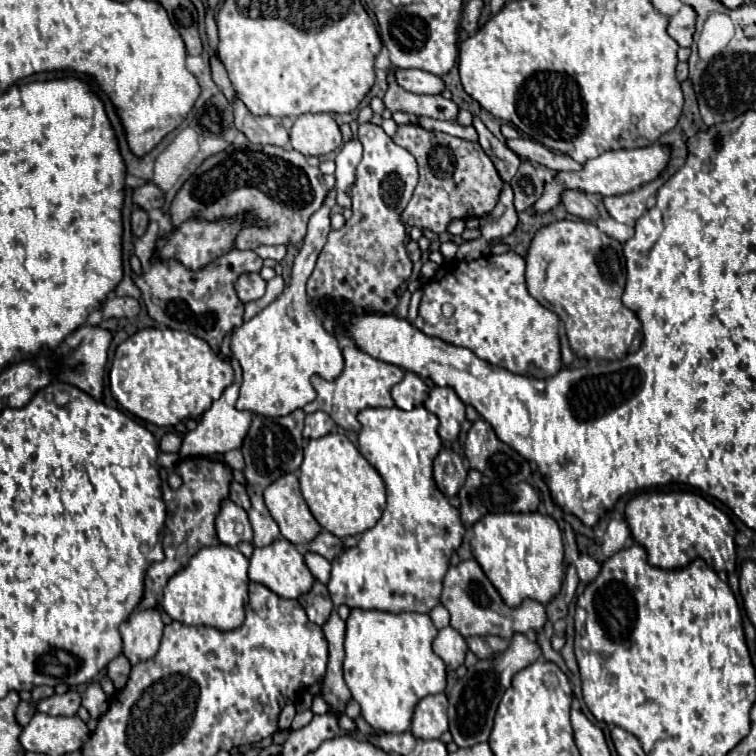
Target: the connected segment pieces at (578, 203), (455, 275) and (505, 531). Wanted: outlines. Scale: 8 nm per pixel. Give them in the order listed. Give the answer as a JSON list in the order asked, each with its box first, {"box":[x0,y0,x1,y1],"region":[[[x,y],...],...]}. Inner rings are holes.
[{"box":[563,190,599,222],"region":[[[567,190],[563,194],[563,206],[569,214],[573,216],[579,216],[583,220],[589,220],[589,222],[595,222],[599,218],[599,210],[597,206],[589,200],[589,196],[585,192],[579,192],[579,190]]]},{"box":[413,252,561,378],"region":[[[515,252],[505,254],[487,254],[477,260],[451,260],[443,264],[435,276],[425,284],[423,298],[419,304],[419,314],[413,322],[421,332],[437,336],[455,346],[473,350],[481,360],[487,360],[495,366],[505,366],[505,370],[529,378],[551,378],[555,376],[561,362],[559,348],[559,316],[549,308],[541,306],[525,286],[525,260]]]},{"box":[473,512,565,606],"region":[[[539,512],[487,514],[473,524],[473,558],[507,606],[521,606],[527,598],[545,606],[559,594],[565,578],[563,545],[557,522]]]}]

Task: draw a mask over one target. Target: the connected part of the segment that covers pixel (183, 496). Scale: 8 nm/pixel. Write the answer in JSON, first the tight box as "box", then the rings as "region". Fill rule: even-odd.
{"box":[137,458,231,608],"region":[[[185,458],[177,464],[175,472],[181,476],[183,484],[177,490],[171,490],[167,484],[167,468],[163,468],[163,500],[167,504],[167,522],[165,522],[165,538],[163,538],[163,550],[165,560],[155,562],[147,568],[145,574],[145,592],[137,608],[153,608],[163,598],[163,588],[169,582],[169,578],[183,570],[193,554],[197,554],[205,546],[217,546],[217,534],[215,534],[215,516],[219,512],[221,500],[229,496],[229,482],[231,482],[231,470],[229,466],[215,462],[211,458]]]}

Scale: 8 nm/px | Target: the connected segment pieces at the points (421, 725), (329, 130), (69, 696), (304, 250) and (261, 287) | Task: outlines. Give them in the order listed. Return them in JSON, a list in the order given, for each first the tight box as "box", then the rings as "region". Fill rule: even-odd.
[{"box":[409,694,447,740],"region":[[[433,694],[421,698],[413,710],[409,732],[423,740],[441,738],[441,734],[447,732],[447,696]]]},{"box":[291,114,341,156],"region":[[[303,114],[291,128],[291,146],[303,156],[325,156],[341,144],[341,130],[331,114]]]},{"box":[35,690,81,716],"region":[[[67,690],[65,694],[53,694],[41,702],[35,702],[37,712],[47,714],[61,714],[61,716],[75,716],[81,708],[81,694],[77,690]]]},{"box":[231,188,343,416],"region":[[[337,188],[327,194],[323,206],[309,218],[307,236],[293,264],[291,284],[277,300],[273,300],[249,322],[239,326],[231,336],[231,354],[243,368],[237,410],[249,410],[263,416],[287,416],[315,400],[317,392],[309,382],[313,374],[319,374],[325,380],[335,380],[343,370],[343,356],[337,338],[323,328],[323,320],[315,316],[305,292],[305,282],[315,268],[315,260],[323,250],[327,234],[331,232],[329,216],[331,208],[335,206],[335,196]]]},{"box":[235,272,265,302],"region":[[[257,272],[243,274],[235,282],[235,290],[237,290],[237,296],[241,302],[251,302],[265,294],[265,280]]]}]

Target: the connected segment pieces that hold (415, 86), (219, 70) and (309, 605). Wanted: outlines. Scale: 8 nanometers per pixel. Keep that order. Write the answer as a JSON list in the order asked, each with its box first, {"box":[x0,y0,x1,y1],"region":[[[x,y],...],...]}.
[{"box":[395,70,445,94],"region":[[[395,70],[397,82],[401,88],[413,94],[443,94],[445,82],[429,72],[423,70]]]},{"box":[211,58,235,102],"region":[[[211,58],[211,70],[213,70],[213,82],[223,90],[223,94],[229,98],[229,102],[233,100],[235,92],[233,92],[233,86],[231,86],[231,80],[227,78],[227,72],[225,72],[225,66],[221,64],[219,58]]]},{"box":[299,582,333,624],"region":[[[313,582],[311,590],[307,594],[301,594],[299,596],[299,604],[305,608],[309,620],[313,624],[325,624],[325,620],[329,618],[331,610],[333,610],[333,602],[327,594],[327,586],[321,584],[321,582]]]}]

